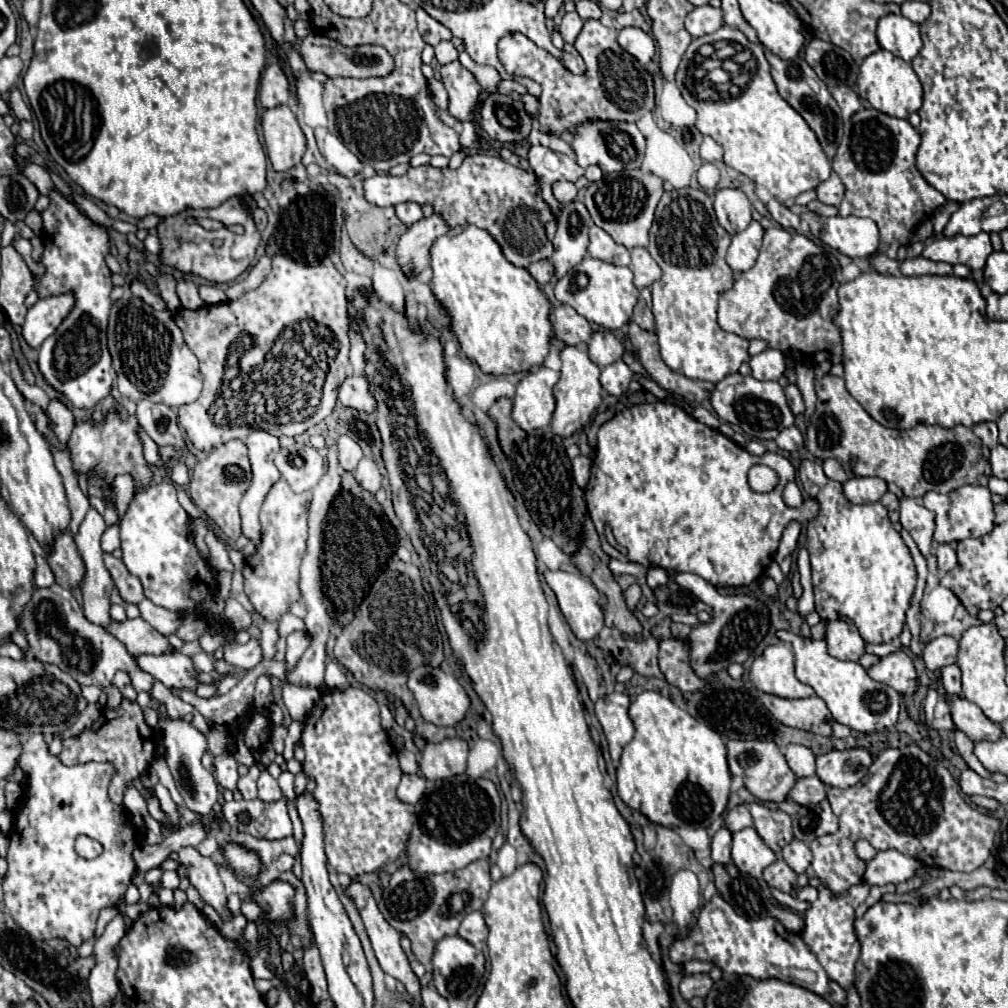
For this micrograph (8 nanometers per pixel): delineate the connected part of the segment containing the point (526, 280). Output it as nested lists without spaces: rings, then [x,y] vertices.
[[[467,225],[459,231],[453,229],[451,233],[439,237],[431,249],[431,267],[431,289],[435,297],[449,309],[453,331],[459,337],[463,353],[475,361],[483,373],[509,375],[523,369],[527,371],[545,361],[553,333],[553,325],[549,321],[551,305],[531,273],[523,267],[515,267],[505,259],[503,251],[499,251],[499,243],[495,243],[489,231]]]

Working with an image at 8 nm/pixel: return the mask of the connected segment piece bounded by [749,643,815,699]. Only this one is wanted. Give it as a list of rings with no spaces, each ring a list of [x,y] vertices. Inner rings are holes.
[[[769,645],[763,651],[763,655],[754,659],[749,669],[749,677],[759,691],[777,697],[803,699],[815,695],[815,691],[809,685],[803,685],[795,677],[793,661],[793,651],[787,645]]]

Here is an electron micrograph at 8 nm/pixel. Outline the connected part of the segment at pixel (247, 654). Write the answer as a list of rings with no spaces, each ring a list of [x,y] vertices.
[[[245,643],[245,645],[223,645],[225,649],[225,661],[233,663],[239,669],[253,669],[257,663],[263,661],[263,653],[261,653],[261,643]]]

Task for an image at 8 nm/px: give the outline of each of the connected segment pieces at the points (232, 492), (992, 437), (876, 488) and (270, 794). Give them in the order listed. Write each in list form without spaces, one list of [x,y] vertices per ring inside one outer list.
[[[239,439],[227,441],[221,447],[217,447],[213,453],[209,453],[205,459],[201,459],[193,471],[191,483],[189,483],[189,497],[193,503],[207,513],[207,517],[229,537],[239,539],[241,537],[241,519],[239,519],[239,501],[245,495],[247,487],[251,485],[251,465],[247,457],[247,445]]]
[[[983,421],[983,423],[977,423],[977,425],[973,425],[973,431],[975,431],[975,435],[983,441],[985,447],[993,449],[995,445],[999,445],[999,441],[997,441],[996,422]]]
[[[851,477],[843,483],[843,491],[851,503],[875,503],[887,493],[887,483],[879,477]]]
[[[267,771],[261,773],[261,777],[257,779],[257,789],[259,789],[259,799],[261,801],[279,801],[283,797],[279,785],[277,785],[277,779],[273,779]]]

